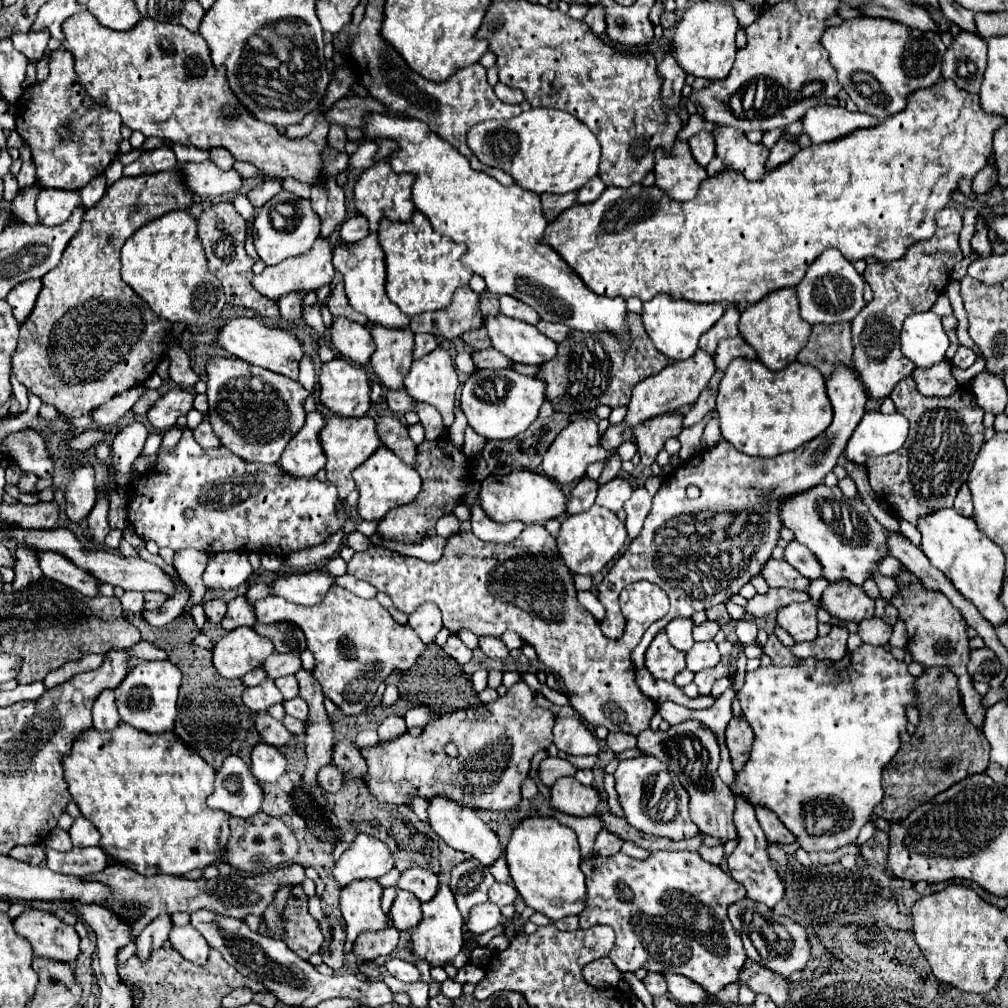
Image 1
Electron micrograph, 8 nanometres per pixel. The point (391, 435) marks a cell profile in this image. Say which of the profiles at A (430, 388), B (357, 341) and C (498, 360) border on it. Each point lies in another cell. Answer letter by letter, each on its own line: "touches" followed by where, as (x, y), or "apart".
A: apart
B: apart
C: apart

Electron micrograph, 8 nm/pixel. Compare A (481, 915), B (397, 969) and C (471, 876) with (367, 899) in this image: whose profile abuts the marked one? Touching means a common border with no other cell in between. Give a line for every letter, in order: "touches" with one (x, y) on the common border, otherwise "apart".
A: apart
B: apart
C: apart

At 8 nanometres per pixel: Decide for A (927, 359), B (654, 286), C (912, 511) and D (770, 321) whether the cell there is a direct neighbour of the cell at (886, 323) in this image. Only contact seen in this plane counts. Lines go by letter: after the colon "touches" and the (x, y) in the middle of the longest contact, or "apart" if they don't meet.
A: touches (900, 339)
B: touches (918, 241)
C: touches (898, 383)
D: apart

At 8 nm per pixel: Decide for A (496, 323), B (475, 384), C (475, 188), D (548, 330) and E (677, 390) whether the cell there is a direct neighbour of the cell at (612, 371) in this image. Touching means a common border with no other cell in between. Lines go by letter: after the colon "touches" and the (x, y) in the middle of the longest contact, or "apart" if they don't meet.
A: touches (553, 358)
B: touches (545, 385)
C: touches (611, 334)
D: touches (565, 339)
E: touches (643, 379)

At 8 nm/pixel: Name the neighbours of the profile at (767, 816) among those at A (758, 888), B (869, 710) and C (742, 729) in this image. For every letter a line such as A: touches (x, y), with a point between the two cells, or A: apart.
A: touches (760, 825)
B: touches (778, 818)
C: apart

